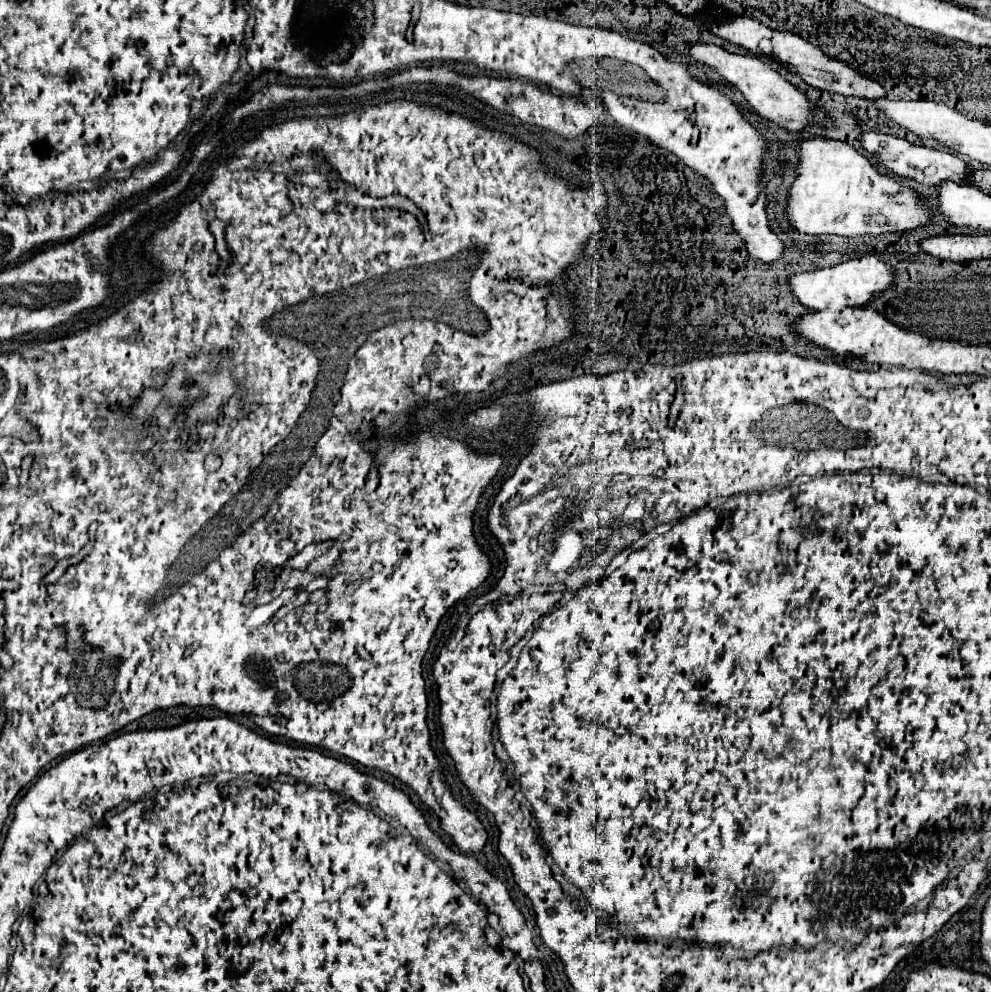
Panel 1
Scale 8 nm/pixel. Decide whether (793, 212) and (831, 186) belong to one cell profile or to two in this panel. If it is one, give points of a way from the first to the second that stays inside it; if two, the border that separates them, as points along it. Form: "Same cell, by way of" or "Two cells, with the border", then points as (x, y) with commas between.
Same cell, by way of (812, 201)

